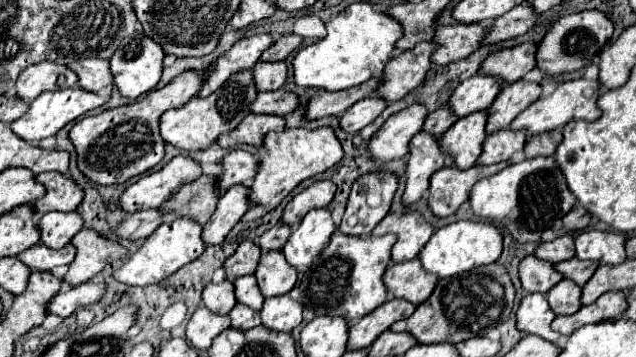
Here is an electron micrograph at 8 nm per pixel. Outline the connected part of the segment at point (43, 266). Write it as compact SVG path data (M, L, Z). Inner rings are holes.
M36 244L30 250L24 250L18 254L18 260L24 262L30 270L40 270L40 272L50 272L56 266L68 266L74 260L74 246L66 244L60 250L52 250L44 244Z

